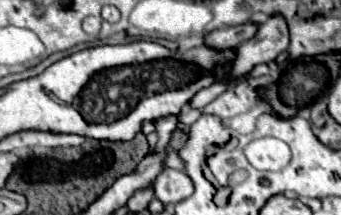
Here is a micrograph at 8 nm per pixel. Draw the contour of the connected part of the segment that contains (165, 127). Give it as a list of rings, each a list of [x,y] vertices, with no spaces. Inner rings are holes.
[[[170,114],[170,116],[166,116],[166,118],[160,118],[160,120],[154,122],[154,124],[156,124],[156,132],[158,132],[160,140],[158,140],[158,144],[152,148],[152,152],[154,152],[154,154],[160,154],[160,152],[168,146],[170,136],[172,136],[172,132],[176,130],[178,114]]]

